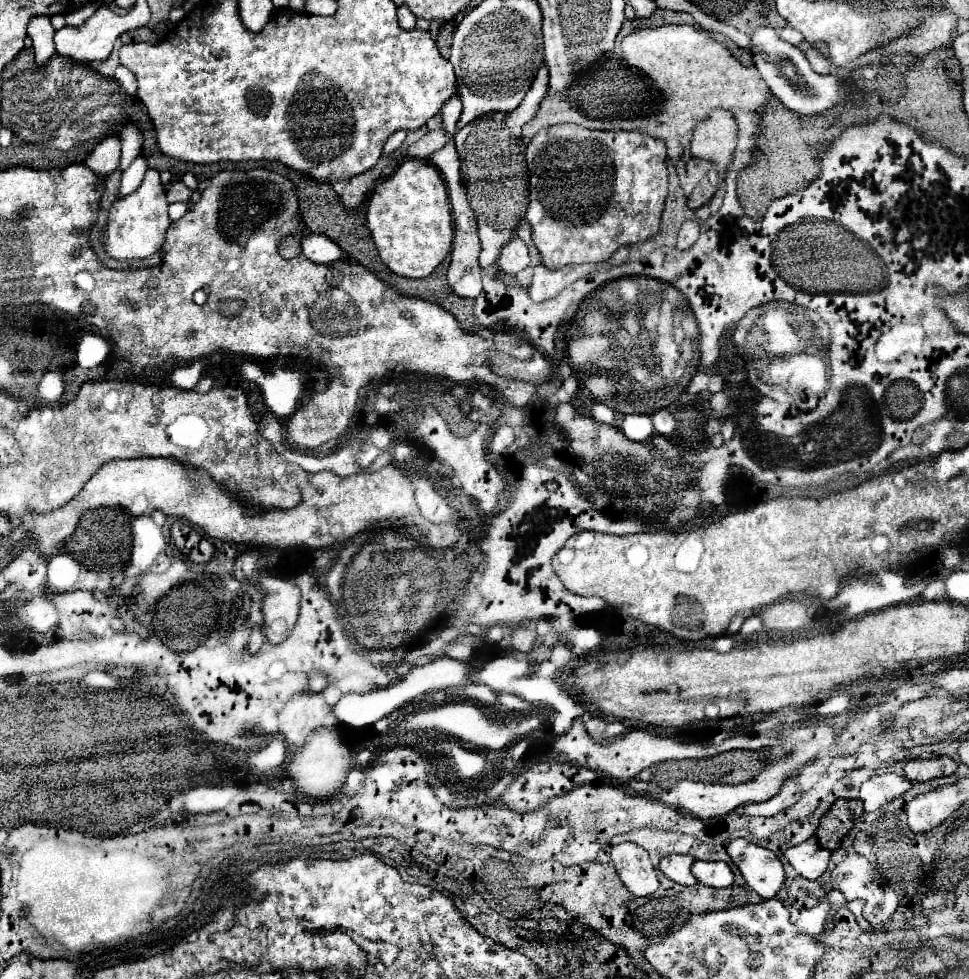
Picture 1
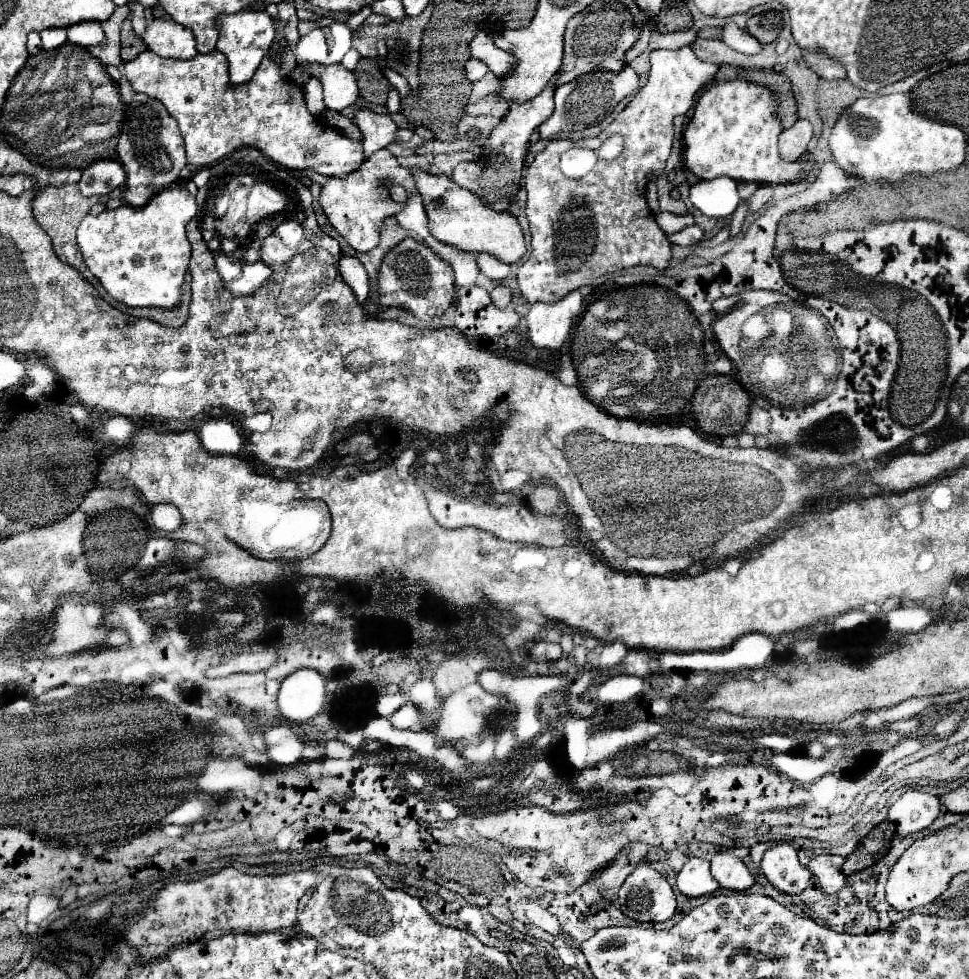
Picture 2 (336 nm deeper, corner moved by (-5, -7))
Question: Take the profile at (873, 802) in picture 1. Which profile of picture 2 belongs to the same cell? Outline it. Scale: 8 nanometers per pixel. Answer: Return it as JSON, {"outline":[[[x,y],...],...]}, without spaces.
{"outline":[[[907,789],[891,807],[889,821],[895,825],[899,835],[927,829],[939,815],[939,797],[923,793],[919,789]]]}

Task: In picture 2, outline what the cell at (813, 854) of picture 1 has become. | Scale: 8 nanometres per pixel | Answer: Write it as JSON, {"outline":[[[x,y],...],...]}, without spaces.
{"outline":[[[817,855],[809,861],[807,869],[819,881],[825,893],[837,893],[845,885],[845,875],[841,871],[843,861],[845,859],[839,855]]]}

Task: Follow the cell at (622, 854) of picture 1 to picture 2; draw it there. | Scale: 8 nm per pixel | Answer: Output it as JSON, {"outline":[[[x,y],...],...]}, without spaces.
{"outline":[[[645,863],[637,865],[621,885],[619,905],[623,915],[635,921],[667,921],[677,909],[667,879]]]}

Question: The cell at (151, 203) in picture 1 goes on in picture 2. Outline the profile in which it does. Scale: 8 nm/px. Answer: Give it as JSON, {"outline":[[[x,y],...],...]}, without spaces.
{"outline":[[[169,187],[161,193],[153,195],[153,199],[139,209],[133,209],[131,205],[121,205],[119,209],[105,209],[101,215],[87,215],[77,231],[77,243],[79,251],[91,269],[91,273],[101,281],[105,291],[129,305],[129,307],[175,307],[181,297],[181,285],[183,277],[187,273],[189,257],[191,257],[191,243],[187,241],[185,227],[195,217],[197,203],[195,197],[189,195],[187,189],[181,187]]]}

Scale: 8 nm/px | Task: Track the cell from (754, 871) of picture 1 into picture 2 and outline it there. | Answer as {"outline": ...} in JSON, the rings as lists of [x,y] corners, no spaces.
{"outline":[[[779,843],[763,853],[761,873],[775,889],[787,895],[801,893],[811,879],[809,869],[799,863],[797,851],[789,843]]]}

